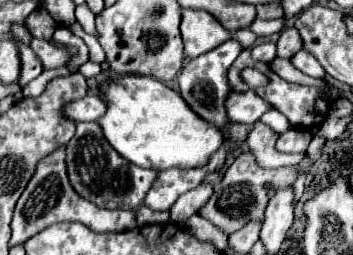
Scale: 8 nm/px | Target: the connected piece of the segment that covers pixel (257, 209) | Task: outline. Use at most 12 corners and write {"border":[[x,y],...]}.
{"border":[[242,152],[200,208],[226,232],[262,220],[274,188],[294,184],[294,168],[264,170]]}

